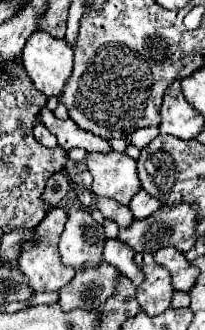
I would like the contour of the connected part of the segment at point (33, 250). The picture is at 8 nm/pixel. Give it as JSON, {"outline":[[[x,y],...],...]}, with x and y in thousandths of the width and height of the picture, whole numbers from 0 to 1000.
{"outline":[[[293,624],[254,630],[176,691],[176,709],[185,709],[195,733],[185,739],[127,739],[107,752],[88,800],[98,800],[107,824],[137,836],[146,867],[166,873],[166,885],[273,885],[312,861],[332,861],[361,836],[361,812],[312,806],[293,794],[293,770],[283,770],[283,727],[293,727],[293,709],[312,697],[312,679],[322,679],[322,636],[293,630]]]}

